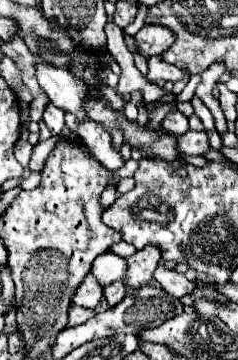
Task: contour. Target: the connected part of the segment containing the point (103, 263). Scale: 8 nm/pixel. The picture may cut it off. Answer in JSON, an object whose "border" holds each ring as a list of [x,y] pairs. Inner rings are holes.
{"border":[[[113,251],[101,253],[95,261],[93,261],[93,269],[91,273],[97,277],[97,281],[105,287],[121,277],[125,277],[127,273],[127,259],[121,255],[115,255]]]}

